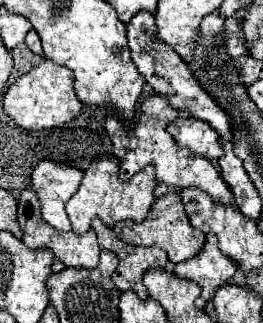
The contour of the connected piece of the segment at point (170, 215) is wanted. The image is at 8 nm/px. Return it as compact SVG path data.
M170 192L170 194L166 194L164 198L158 198L158 200L152 204L152 210L150 210L148 218L146 218L142 224L134 224L134 222L116 224L116 226L114 226L114 234L116 234L120 240L124 240L124 242L128 242L128 244L134 244L134 246L154 246L154 244L156 244L156 246L164 248L166 254L168 254L168 260L170 260L172 264L186 262L186 260L194 258L194 256L202 250L202 246L204 246L204 242L206 242L206 238L204 238L202 232L192 230L192 226L190 226L190 222L188 222L188 216L186 216L186 212L184 212L182 198L180 198L180 194L176 194L176 192Z

